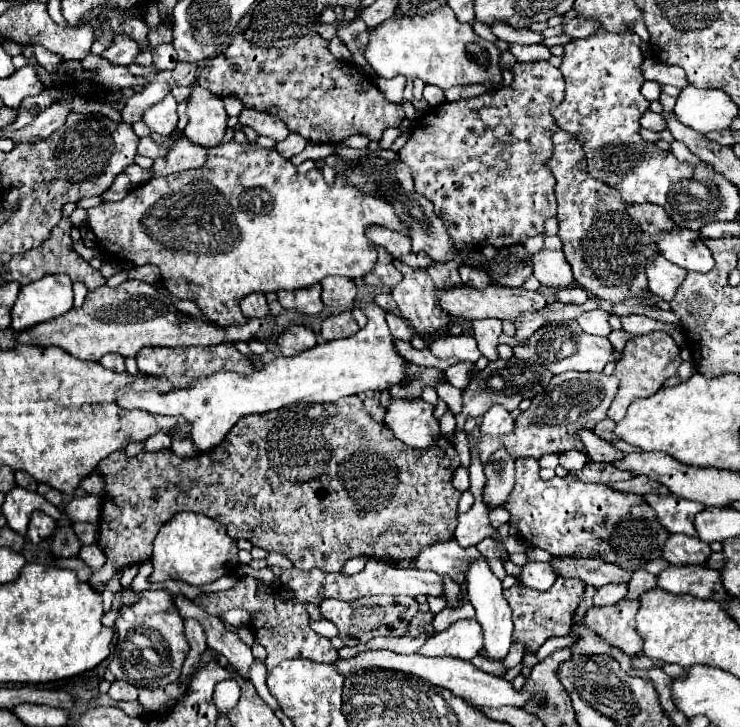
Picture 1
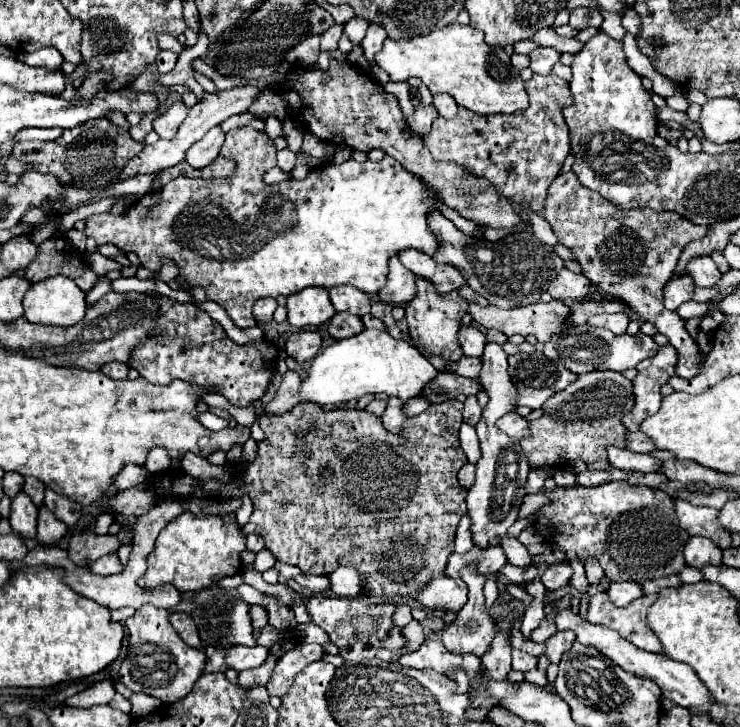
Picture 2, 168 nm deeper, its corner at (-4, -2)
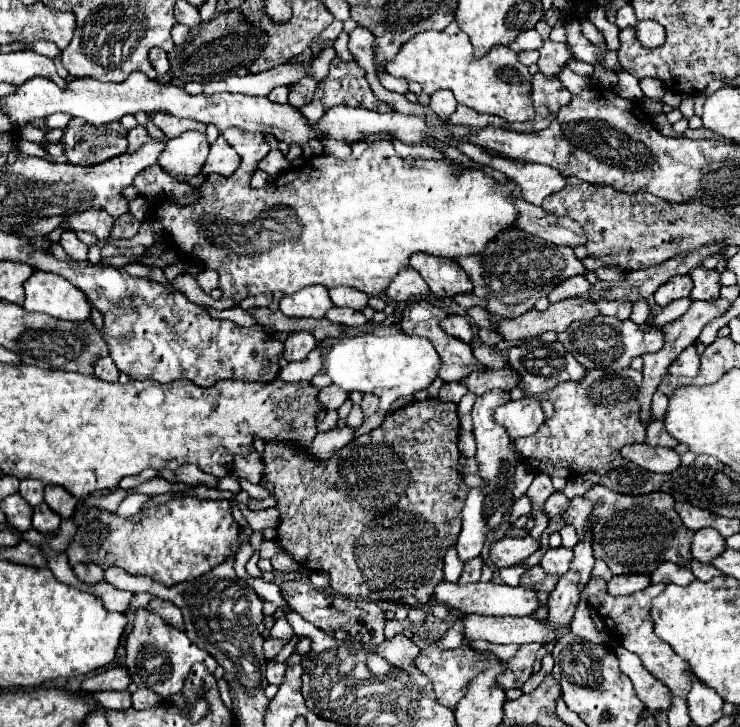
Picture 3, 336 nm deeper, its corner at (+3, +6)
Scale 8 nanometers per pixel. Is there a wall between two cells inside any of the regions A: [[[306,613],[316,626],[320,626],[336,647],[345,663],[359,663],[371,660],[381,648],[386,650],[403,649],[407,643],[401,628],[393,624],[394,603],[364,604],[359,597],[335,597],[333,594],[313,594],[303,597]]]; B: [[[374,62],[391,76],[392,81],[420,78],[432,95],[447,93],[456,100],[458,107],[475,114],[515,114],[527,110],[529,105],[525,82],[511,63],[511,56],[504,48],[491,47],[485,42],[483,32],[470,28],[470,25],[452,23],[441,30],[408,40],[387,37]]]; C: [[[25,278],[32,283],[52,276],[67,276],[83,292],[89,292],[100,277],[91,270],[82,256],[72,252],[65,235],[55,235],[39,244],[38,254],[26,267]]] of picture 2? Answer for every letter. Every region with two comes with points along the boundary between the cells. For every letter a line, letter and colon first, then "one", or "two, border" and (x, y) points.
A: one
B: one
C: one

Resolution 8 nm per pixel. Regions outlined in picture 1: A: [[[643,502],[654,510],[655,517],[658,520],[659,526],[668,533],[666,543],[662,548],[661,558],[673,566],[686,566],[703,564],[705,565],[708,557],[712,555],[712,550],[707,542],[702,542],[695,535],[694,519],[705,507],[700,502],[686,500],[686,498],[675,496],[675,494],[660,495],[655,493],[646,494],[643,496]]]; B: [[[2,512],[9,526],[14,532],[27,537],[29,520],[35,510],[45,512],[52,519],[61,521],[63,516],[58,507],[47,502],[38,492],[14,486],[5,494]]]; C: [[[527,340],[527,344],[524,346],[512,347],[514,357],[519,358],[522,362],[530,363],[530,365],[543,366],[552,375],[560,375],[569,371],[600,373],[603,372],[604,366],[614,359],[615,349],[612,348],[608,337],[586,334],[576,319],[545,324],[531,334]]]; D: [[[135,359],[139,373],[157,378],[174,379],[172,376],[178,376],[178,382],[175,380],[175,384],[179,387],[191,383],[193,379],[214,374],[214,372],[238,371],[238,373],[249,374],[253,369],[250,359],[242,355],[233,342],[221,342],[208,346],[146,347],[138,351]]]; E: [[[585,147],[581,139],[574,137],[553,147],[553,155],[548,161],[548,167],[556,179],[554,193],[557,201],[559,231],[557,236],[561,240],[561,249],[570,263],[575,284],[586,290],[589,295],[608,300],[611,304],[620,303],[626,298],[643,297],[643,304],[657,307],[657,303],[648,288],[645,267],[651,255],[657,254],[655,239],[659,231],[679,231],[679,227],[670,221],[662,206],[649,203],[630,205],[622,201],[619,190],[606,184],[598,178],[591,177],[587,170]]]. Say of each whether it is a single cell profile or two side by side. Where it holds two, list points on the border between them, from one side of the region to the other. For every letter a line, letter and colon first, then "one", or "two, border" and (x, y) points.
A: two, border (668, 535), (680, 532), (695, 536)
B: one
C: one
D: one
E: one

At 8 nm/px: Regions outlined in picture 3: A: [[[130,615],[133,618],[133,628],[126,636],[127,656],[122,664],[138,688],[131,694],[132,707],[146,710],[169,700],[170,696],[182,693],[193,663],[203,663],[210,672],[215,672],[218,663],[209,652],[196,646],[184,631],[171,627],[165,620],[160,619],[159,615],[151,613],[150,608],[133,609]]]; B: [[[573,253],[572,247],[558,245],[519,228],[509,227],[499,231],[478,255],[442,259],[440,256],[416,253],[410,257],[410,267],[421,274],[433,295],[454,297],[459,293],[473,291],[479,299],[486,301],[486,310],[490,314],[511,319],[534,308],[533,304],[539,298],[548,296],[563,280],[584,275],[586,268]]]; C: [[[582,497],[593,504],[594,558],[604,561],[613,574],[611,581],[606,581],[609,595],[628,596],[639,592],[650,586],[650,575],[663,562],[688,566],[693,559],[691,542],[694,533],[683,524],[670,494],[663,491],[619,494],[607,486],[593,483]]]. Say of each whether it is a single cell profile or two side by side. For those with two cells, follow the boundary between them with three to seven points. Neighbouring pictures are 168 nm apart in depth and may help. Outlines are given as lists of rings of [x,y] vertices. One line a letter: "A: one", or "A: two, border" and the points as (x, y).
A: two, border (138, 689), (147, 687), (164, 699)
B: two, border (454, 259), (468, 277), (472, 290)
C: two, border (613, 575), (624, 573), (649, 575)

